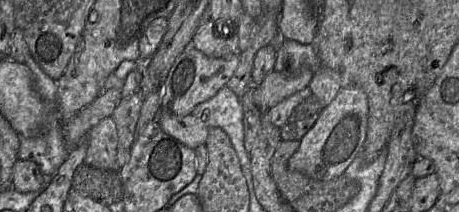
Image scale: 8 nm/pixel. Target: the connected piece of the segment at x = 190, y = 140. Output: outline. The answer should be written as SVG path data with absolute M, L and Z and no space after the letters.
M159 111L158 122L162 130L189 148L197 149L206 144L209 127L193 114L178 116L168 111Z

